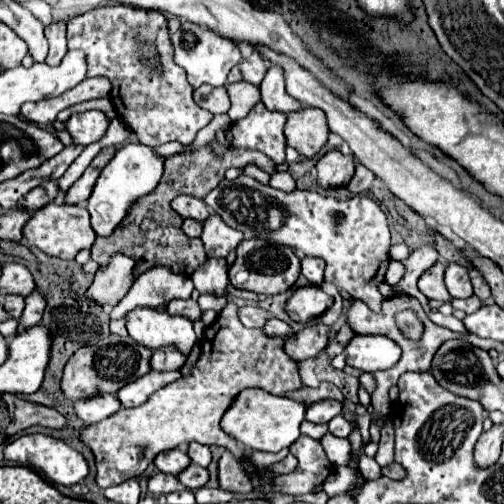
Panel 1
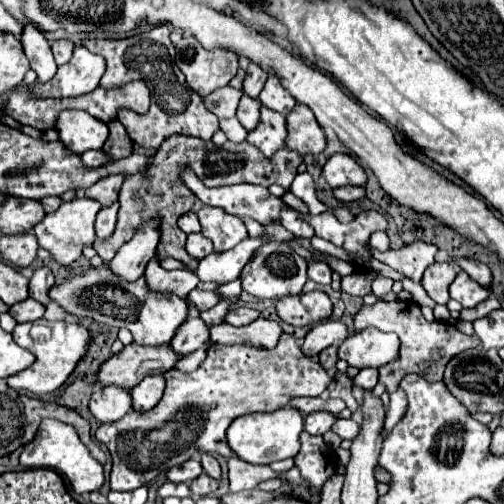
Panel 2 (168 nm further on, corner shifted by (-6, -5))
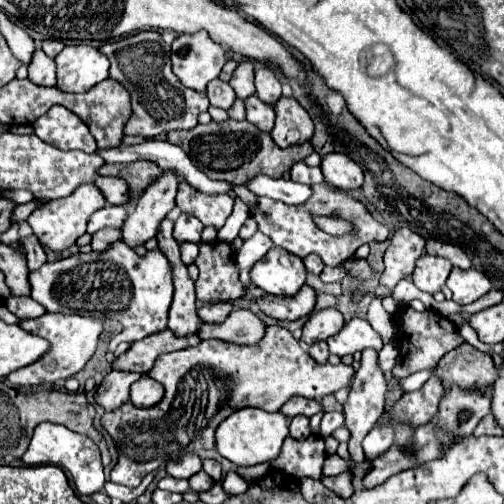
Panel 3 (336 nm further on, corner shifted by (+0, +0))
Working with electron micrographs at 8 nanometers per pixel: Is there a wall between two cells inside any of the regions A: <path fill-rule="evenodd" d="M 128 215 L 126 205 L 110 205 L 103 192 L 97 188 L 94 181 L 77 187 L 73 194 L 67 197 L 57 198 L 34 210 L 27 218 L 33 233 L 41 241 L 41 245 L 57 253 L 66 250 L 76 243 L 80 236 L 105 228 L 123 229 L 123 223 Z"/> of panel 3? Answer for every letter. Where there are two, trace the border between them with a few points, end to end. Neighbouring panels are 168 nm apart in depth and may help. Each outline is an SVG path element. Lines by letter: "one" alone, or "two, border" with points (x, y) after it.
A: two, border (108, 204), (97, 209), (88, 218), (87, 232)

